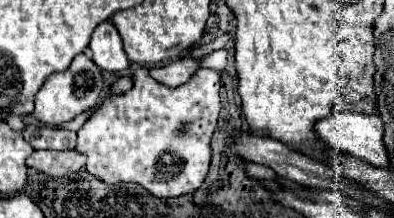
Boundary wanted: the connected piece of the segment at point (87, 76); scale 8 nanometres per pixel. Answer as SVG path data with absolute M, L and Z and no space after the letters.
M82 52L72 60L68 70L56 72L44 82L42 90L36 94L32 116L48 126L58 126L62 122L70 122L72 118L76 118L78 114L82 114L84 110L88 110L90 106L96 104L96 100L102 94L102 88L104 88L104 82L102 82L100 68L90 60L88 54Z

